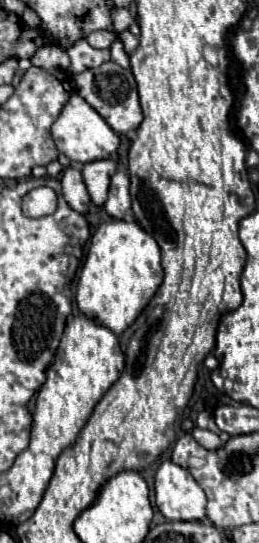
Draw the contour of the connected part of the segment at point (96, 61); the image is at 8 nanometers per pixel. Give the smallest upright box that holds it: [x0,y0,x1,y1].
[67,38,111,74]

